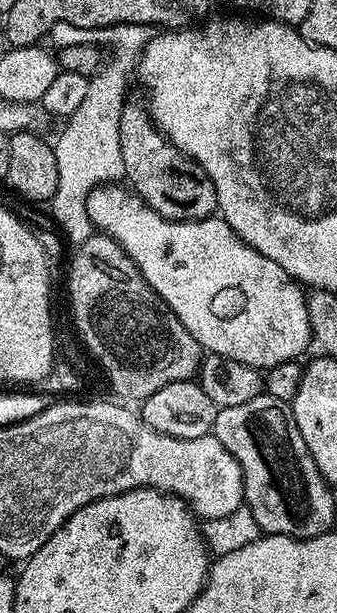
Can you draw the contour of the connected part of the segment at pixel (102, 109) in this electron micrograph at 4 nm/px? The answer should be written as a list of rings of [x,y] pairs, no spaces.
[[[57,23],[52,28],[49,40],[56,45],[56,49],[67,46],[98,45],[111,48],[111,59],[109,57],[101,65],[95,75],[88,77],[87,93],[82,103],[71,116],[66,119],[65,128],[55,139],[53,149],[55,150],[55,162],[58,163],[59,181],[56,192],[49,201],[51,214],[59,224],[64,234],[72,241],[72,245],[82,244],[94,233],[90,215],[87,214],[87,198],[91,190],[103,183],[120,181],[125,175],[123,166],[123,152],[120,145],[119,120],[122,118],[122,110],[128,99],[127,90],[129,82],[134,79],[140,56],[151,39],[151,28],[147,24],[116,24],[106,28],[89,28],[72,26],[71,23]]]

